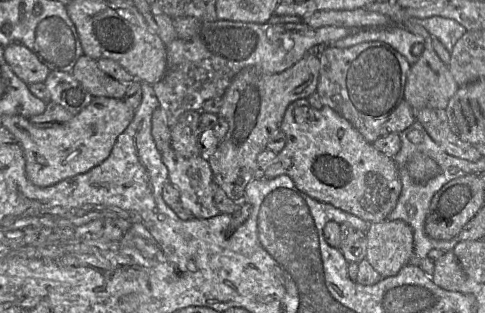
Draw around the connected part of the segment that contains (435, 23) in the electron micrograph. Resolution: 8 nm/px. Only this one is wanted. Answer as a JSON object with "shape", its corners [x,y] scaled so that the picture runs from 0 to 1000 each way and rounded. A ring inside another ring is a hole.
{"shape":[[[911,51],[882,58],[835,54],[835,77],[864,77],[891,121],[901,121],[928,169],[938,137],[963,99],[942,67]]]}

